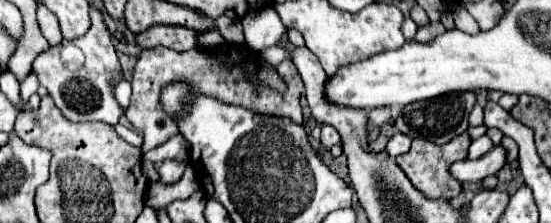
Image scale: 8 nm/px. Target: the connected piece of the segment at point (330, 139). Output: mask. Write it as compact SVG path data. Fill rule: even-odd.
M321 124L321 144L325 148L331 148L335 144L341 144L341 136L337 134L337 130L329 124Z

